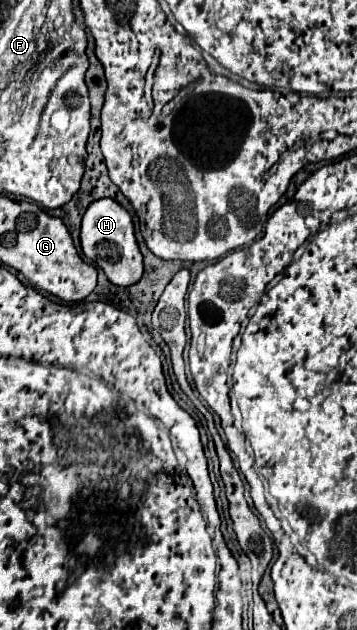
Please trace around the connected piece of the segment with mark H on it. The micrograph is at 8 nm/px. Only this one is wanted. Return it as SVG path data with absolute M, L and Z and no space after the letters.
M99 198L89 204L81 222L81 250L117 286L131 286L143 274L143 254L139 250L131 214L113 198Z

